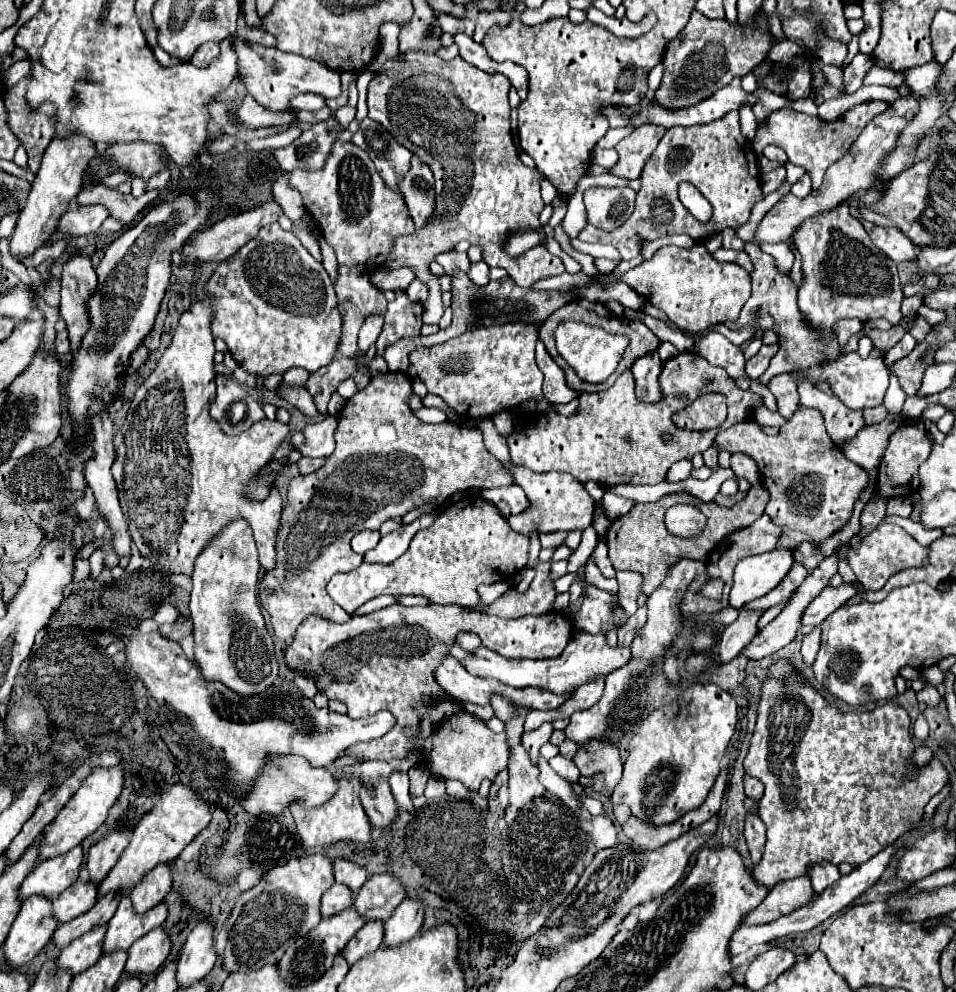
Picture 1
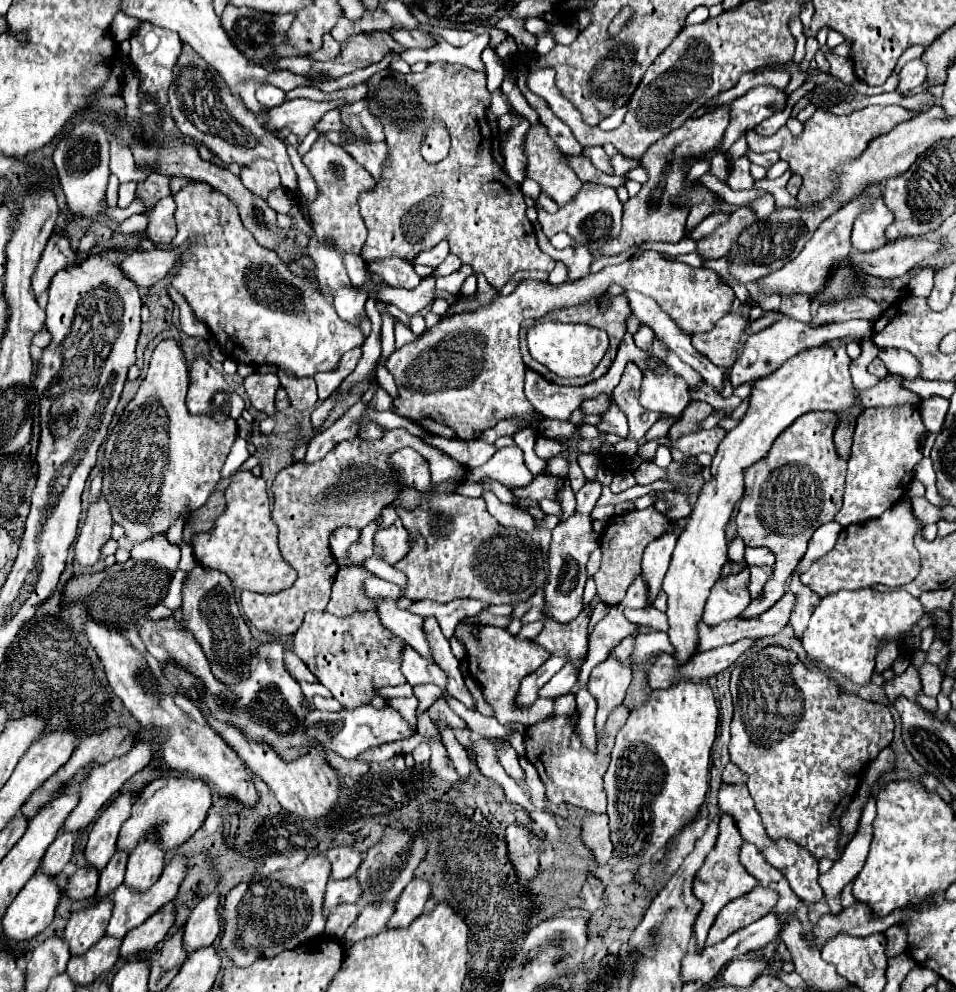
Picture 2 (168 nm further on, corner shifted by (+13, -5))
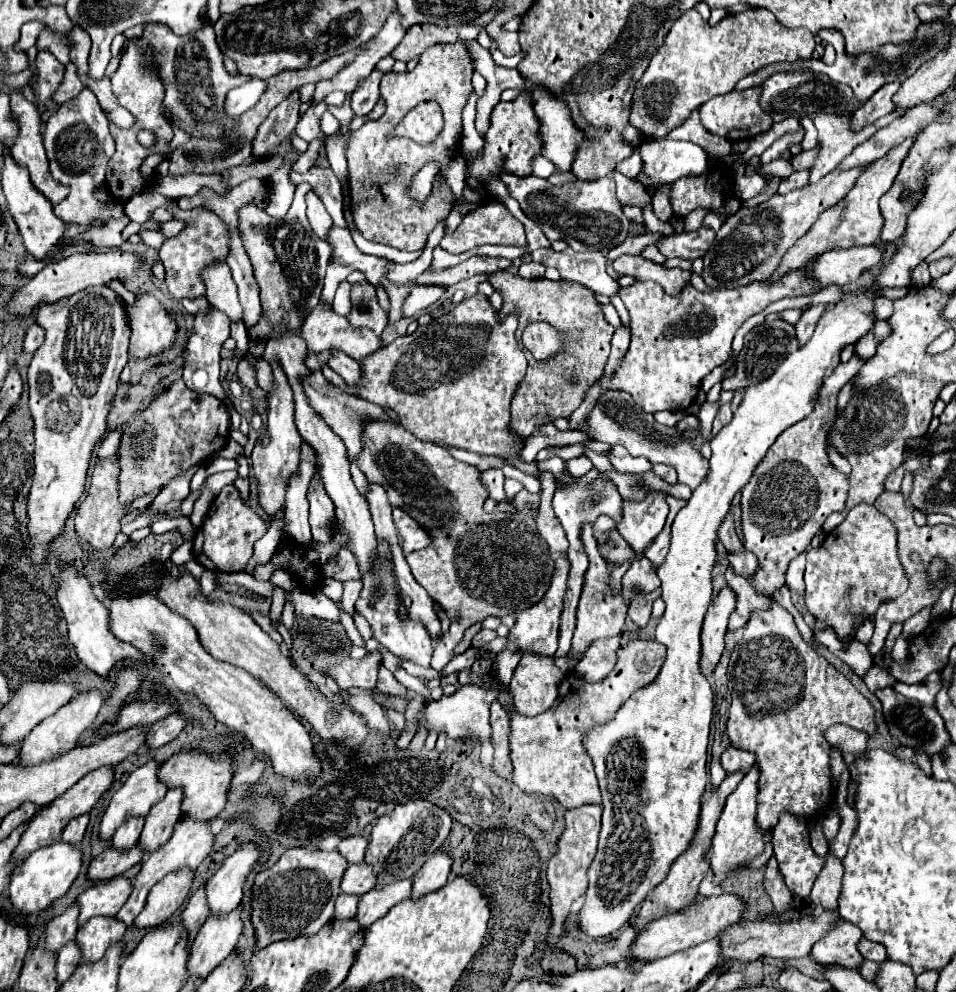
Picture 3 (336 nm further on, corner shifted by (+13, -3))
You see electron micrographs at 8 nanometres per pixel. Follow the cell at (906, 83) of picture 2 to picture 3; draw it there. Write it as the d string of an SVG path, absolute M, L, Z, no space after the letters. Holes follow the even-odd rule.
M892 81L892 83L886 83L882 85L868 101L866 105L858 107L854 111L854 117L852 117L852 129L862 129L864 125L870 125L874 123L876 119L892 113L896 109L896 103L894 103L894 95L898 93L902 81Z

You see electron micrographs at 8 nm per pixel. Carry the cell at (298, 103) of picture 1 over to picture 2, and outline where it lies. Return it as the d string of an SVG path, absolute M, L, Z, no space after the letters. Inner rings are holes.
M262 85L256 91L256 99L264 105L264 107L276 107L284 103L284 91L274 87L274 85Z

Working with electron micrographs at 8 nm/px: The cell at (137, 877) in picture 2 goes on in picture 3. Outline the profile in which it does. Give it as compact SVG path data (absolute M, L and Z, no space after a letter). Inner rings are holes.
M170 789L166 797L158 801L154 809L150 809L138 841L138 847L144 851L144 857L158 851L172 837L174 825L180 819L180 801L180 789Z

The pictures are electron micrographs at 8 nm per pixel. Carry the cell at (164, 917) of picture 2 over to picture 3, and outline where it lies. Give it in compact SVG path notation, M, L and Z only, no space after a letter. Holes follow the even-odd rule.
M190 869L174 871L168 877L164 877L164 881L160 881L160 885L156 885L152 893L148 893L146 907L136 917L134 927L148 929L148 927L164 925L184 903L192 885L192 877L194 873Z

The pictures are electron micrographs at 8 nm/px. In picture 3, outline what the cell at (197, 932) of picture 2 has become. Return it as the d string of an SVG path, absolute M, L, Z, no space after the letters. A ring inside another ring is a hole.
M256 843L242 845L234 855L224 861L224 865L206 883L206 903L210 915L226 917L238 907L242 899L244 879L254 869L260 851L262 849Z

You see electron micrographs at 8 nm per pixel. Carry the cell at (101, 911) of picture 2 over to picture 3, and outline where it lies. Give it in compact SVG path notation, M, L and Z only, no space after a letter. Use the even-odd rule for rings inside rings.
M116 877L110 879L108 883L96 883L94 887L86 889L78 899L78 909L80 909L80 917L78 917L78 925L86 925L88 919L92 917L114 917L120 907L124 905L124 901L128 899L130 893L130 885L132 881L126 877Z

